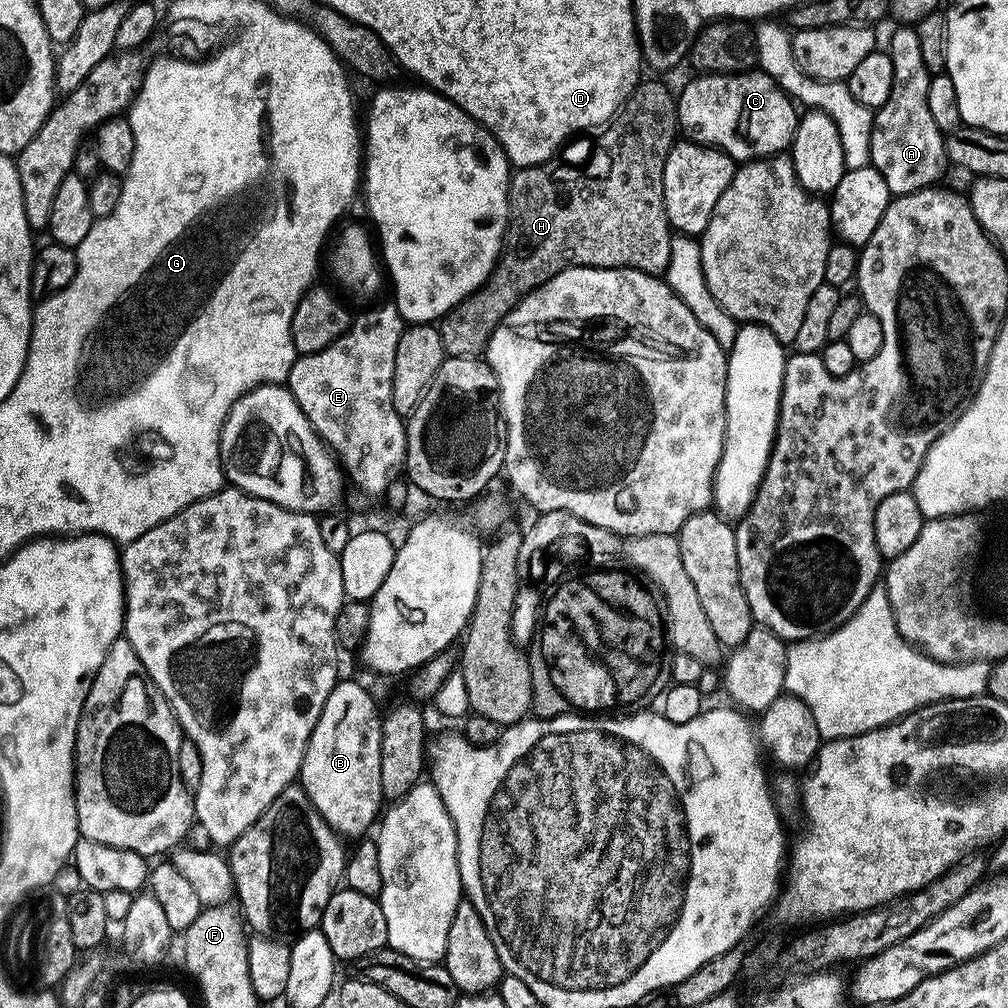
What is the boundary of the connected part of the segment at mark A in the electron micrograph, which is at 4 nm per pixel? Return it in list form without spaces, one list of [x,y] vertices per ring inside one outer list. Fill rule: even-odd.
[[[900,26],[897,29],[886,45],[886,51],[894,62],[894,86],[890,86],[890,98],[886,98],[884,105],[875,109],[870,138],[871,167],[877,168],[882,174],[893,197],[909,196],[911,192],[921,192],[923,188],[933,187],[939,181],[936,179],[944,172],[944,164],[949,163],[945,133],[940,132],[938,126],[934,126],[934,118],[930,115],[930,106],[926,102],[932,76],[922,62],[918,34],[912,26]]]

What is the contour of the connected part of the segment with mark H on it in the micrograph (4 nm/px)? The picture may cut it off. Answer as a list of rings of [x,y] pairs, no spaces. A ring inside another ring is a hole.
[[[647,80],[636,85],[620,111],[595,134],[573,139],[545,164],[517,167],[511,173],[508,231],[500,259],[488,279],[438,321],[442,346],[448,356],[479,357],[487,349],[496,327],[506,314],[514,311],[521,298],[567,268],[636,268],[652,276],[667,273],[673,235],[664,205],[664,167],[678,139],[676,100],[674,92],[662,81]]]

